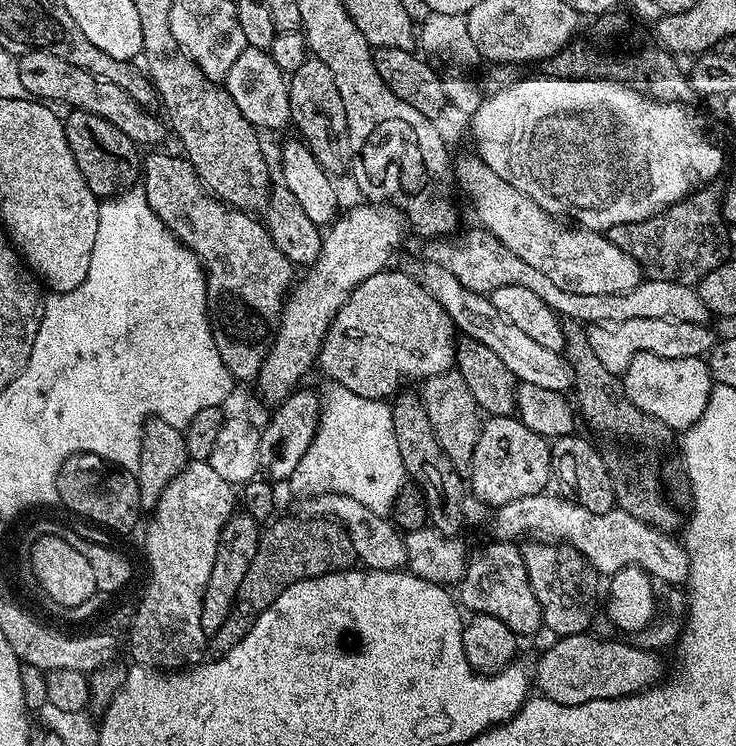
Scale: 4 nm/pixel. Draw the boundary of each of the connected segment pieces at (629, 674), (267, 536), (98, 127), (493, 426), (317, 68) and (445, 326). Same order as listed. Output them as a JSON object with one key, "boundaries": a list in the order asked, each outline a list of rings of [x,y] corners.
{"boundaries":[[[[574,634],[553,639],[552,645],[534,664],[534,688],[539,695],[548,700],[562,702],[566,706],[578,706],[582,702],[594,702],[606,698],[622,698],[632,696],[636,692],[645,692],[661,679],[660,660],[655,651],[643,646],[635,648],[632,644],[623,644],[620,640],[599,640],[593,634]]],[[[292,516],[286,517],[285,520],[273,519],[267,525],[269,528],[265,527],[261,531],[256,557],[254,562],[250,562],[250,570],[246,570],[246,578],[242,578],[242,586],[238,586],[234,606],[230,610],[226,622],[222,622],[222,626],[218,626],[218,630],[207,641],[207,651],[213,657],[219,658],[230,654],[230,650],[234,650],[234,646],[238,646],[238,642],[242,642],[242,638],[246,638],[250,626],[254,626],[254,622],[259,616],[276,601],[278,594],[282,594],[282,590],[294,586],[294,582],[318,578],[326,575],[327,572],[346,572],[357,563],[354,542],[350,542],[350,534],[346,534],[346,530],[341,524],[336,523],[335,520],[325,520],[323,518],[303,519],[295,520]]],[[[73,109],[65,115],[64,133],[67,146],[70,148],[78,170],[82,171],[82,178],[86,179],[88,186],[97,199],[107,199],[117,195],[120,191],[133,187],[140,176],[142,160],[139,147],[123,134],[122,130],[112,122],[90,114],[89,111]]],[[[515,415],[488,416],[480,425],[470,469],[470,492],[484,504],[499,506],[518,498],[539,496],[553,479],[552,445]]],[[[315,58],[304,60],[288,80],[288,101],[291,123],[294,128],[296,124],[300,131],[299,137],[313,152],[318,163],[329,174],[347,173],[350,168],[350,153],[346,110],[342,106],[342,94],[338,94],[338,86],[334,86],[334,74],[330,74],[330,66]]],[[[392,271],[374,274],[352,291],[347,302],[336,311],[320,347],[318,368],[329,376],[327,379],[362,398],[387,401],[401,391],[400,376],[423,382],[431,376],[453,371],[456,363],[458,329],[450,314],[442,310],[440,303],[421,286],[415,275]]]]}

